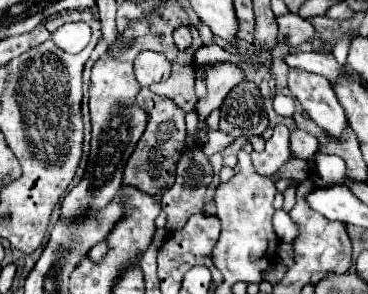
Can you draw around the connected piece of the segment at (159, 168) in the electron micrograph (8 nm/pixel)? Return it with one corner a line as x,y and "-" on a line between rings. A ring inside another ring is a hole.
142,88
142,92
138,93
138,102
146,106
146,112
150,114
150,124
146,126
144,136
140,138
138,146
134,148
124,168
122,186
132,186
154,196
164,193
166,188
170,188
174,182
174,170
176,170
174,154
178,154
178,146
182,146
186,136
186,124
184,124
186,114
182,114
182,110
178,110
170,100
164,100
152,94
148,88

